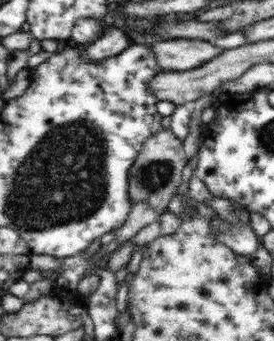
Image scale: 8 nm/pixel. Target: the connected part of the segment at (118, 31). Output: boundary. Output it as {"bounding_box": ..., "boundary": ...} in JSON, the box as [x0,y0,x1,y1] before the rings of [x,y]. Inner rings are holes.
{"bounding_box":[84,28,130,63],"boundary":[[[110,28],[104,32],[102,38],[95,39],[92,44],[84,46],[84,57],[89,62],[97,63],[105,58],[120,54],[128,48],[130,36],[122,28]]]}

